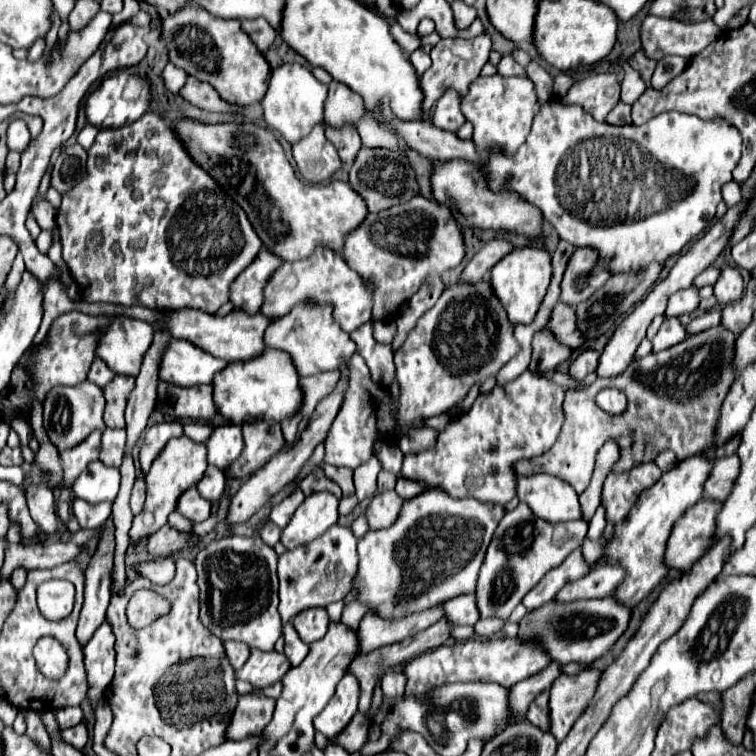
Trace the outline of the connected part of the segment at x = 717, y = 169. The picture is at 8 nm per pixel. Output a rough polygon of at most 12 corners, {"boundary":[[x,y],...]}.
{"boundary":[[552,99],[494,191],[612,273],[716,215],[734,125],[614,127]]}

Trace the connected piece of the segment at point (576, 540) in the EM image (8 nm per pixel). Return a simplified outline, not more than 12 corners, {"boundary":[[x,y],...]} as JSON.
{"boundary":[[528,505],[500,521],[478,577],[482,617],[508,619],[586,537]]}

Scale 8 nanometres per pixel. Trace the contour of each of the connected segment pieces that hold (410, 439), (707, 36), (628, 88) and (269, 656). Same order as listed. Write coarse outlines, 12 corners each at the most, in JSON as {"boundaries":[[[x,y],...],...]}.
{"boundaries":[[[432,427],[410,429],[398,441],[402,453],[434,449],[438,431]],[[648,15],[646,57],[694,57],[718,37],[714,21],[680,23]],[[626,62],[620,100],[632,105],[646,85]],[[252,649],[236,677],[254,689],[280,681],[290,663],[282,653]]]}

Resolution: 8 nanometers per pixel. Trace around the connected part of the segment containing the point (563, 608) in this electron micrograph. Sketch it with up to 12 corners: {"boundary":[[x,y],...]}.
{"boundary":[[614,597],[550,605],[520,621],[554,661],[594,663],[628,629]]}

